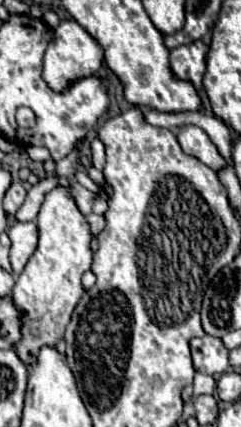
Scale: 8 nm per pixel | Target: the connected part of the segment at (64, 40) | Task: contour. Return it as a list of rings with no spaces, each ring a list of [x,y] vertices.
[[[63,19],[59,27],[55,29],[55,39],[49,43],[43,59],[43,77],[55,91],[63,91],[71,81],[79,77],[93,75],[101,69],[105,59],[103,47],[97,43],[95,37],[91,37],[75,19]]]

